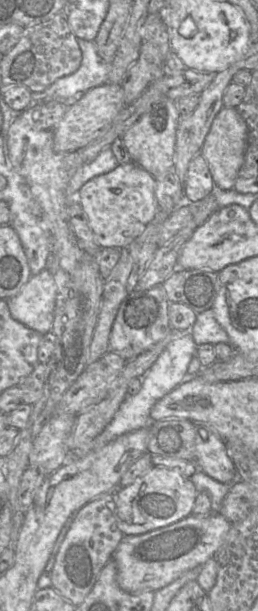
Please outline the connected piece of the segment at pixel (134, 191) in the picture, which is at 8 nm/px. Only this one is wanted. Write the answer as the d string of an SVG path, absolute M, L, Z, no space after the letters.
M134 162L118 165L113 170L88 180L80 189L77 198L88 215L88 224L100 247L122 248L130 244L146 228L160 209L155 195L156 178Z

